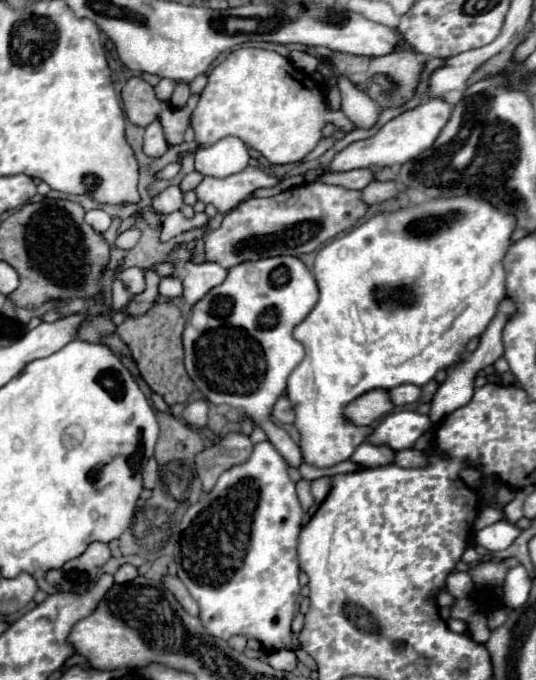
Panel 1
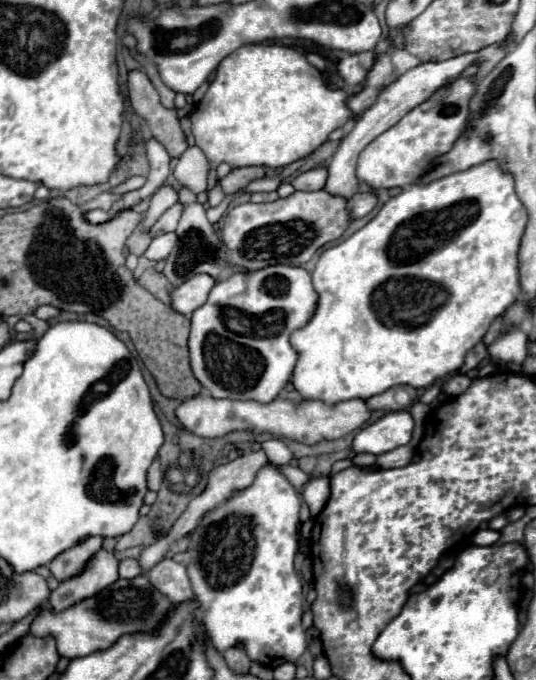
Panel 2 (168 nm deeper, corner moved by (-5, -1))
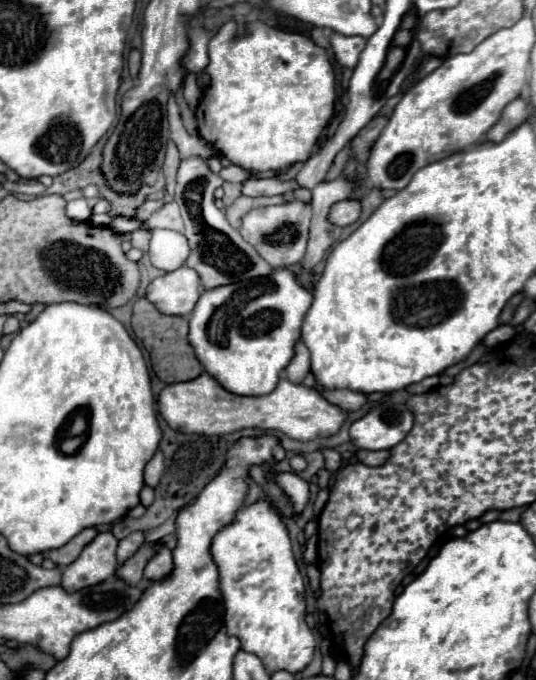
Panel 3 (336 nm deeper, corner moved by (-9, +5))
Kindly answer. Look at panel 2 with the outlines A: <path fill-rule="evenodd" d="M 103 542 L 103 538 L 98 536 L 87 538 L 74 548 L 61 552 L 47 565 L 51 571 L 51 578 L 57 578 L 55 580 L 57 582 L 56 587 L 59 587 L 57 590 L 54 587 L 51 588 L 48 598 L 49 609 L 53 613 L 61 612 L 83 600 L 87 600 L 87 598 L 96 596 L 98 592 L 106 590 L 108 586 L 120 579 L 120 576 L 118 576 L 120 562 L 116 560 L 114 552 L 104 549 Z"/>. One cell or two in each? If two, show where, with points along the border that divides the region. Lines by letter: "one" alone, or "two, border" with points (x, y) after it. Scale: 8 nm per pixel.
A: two, border (103, 549), (88, 562), (82, 572), (57, 583)

